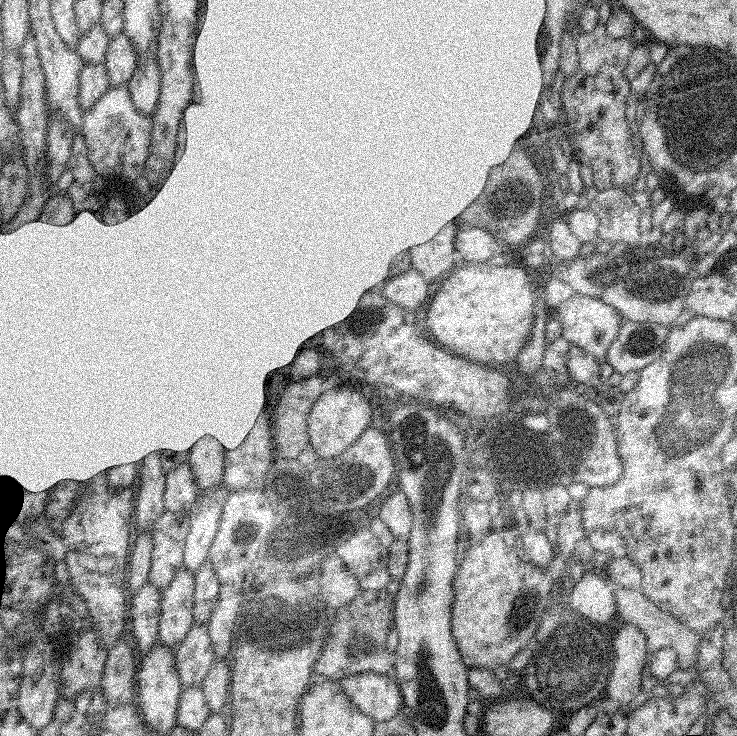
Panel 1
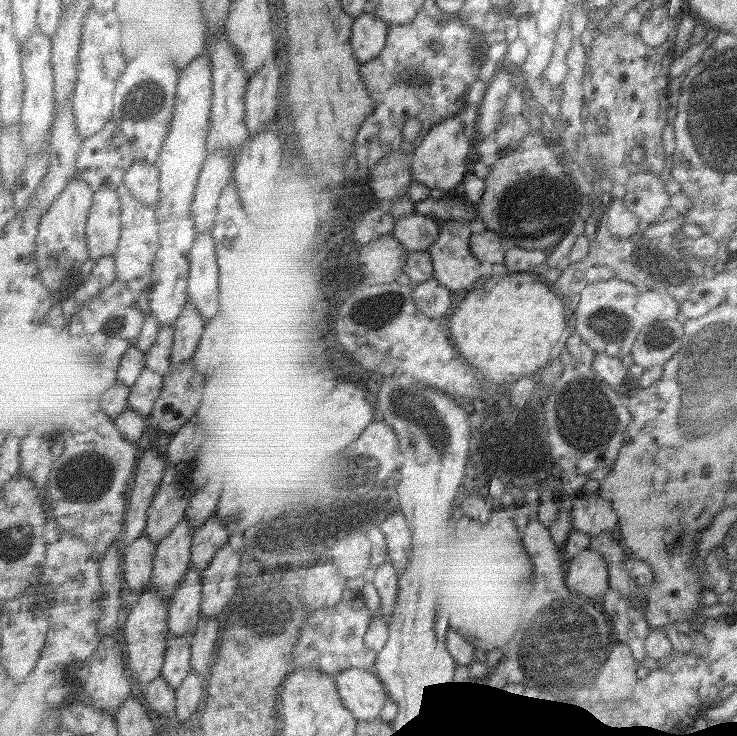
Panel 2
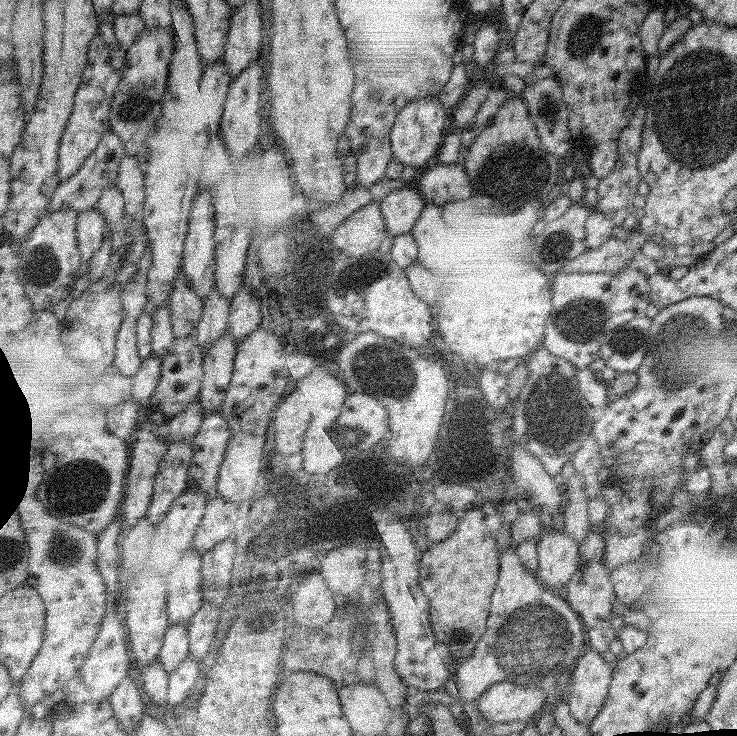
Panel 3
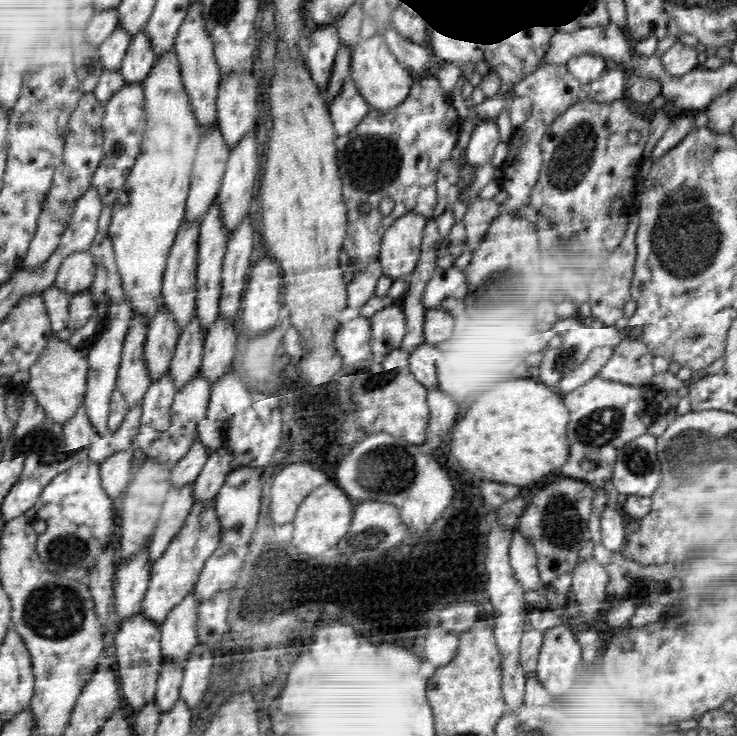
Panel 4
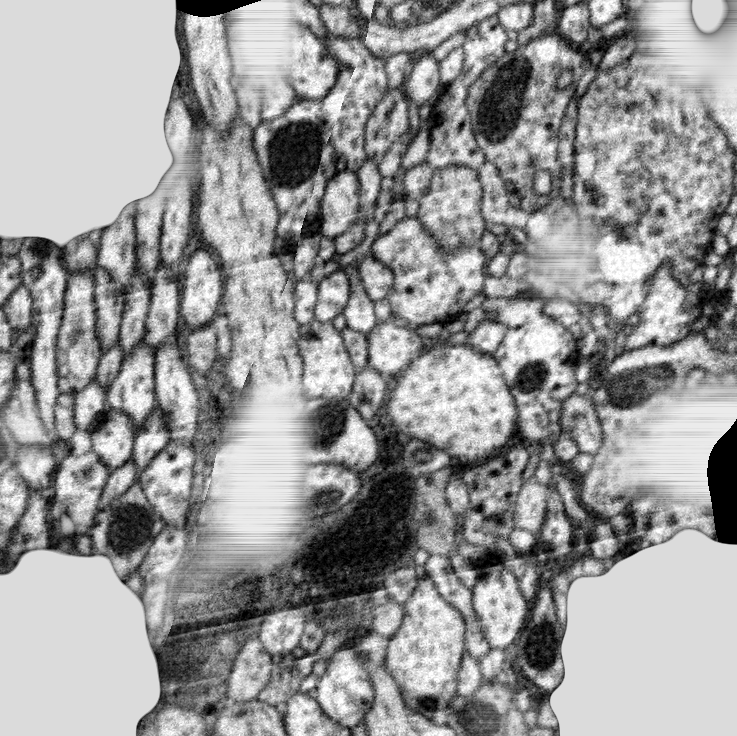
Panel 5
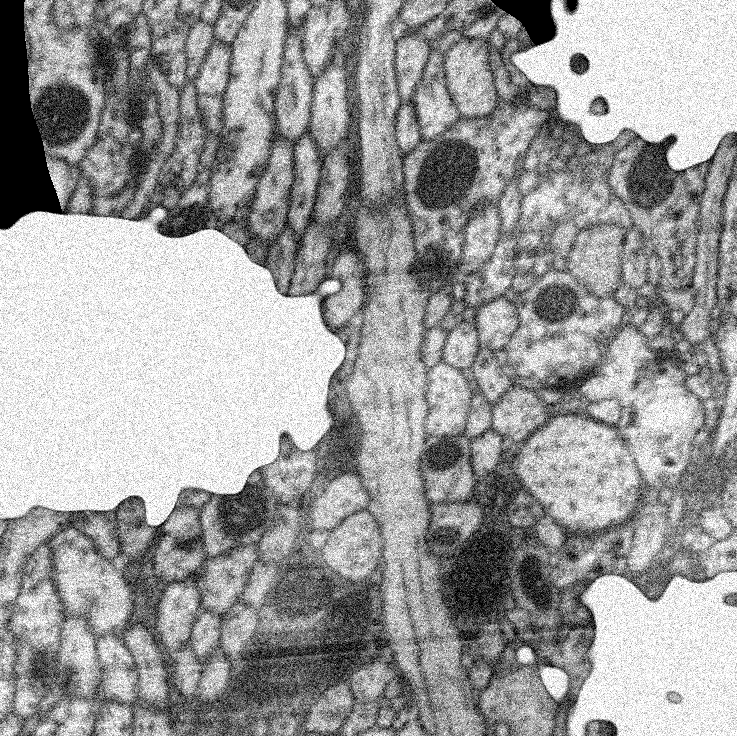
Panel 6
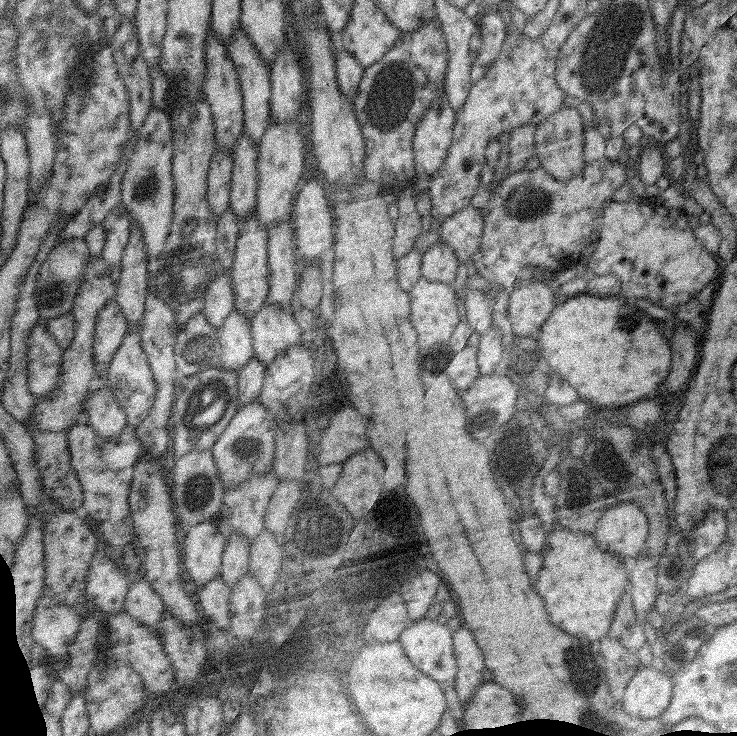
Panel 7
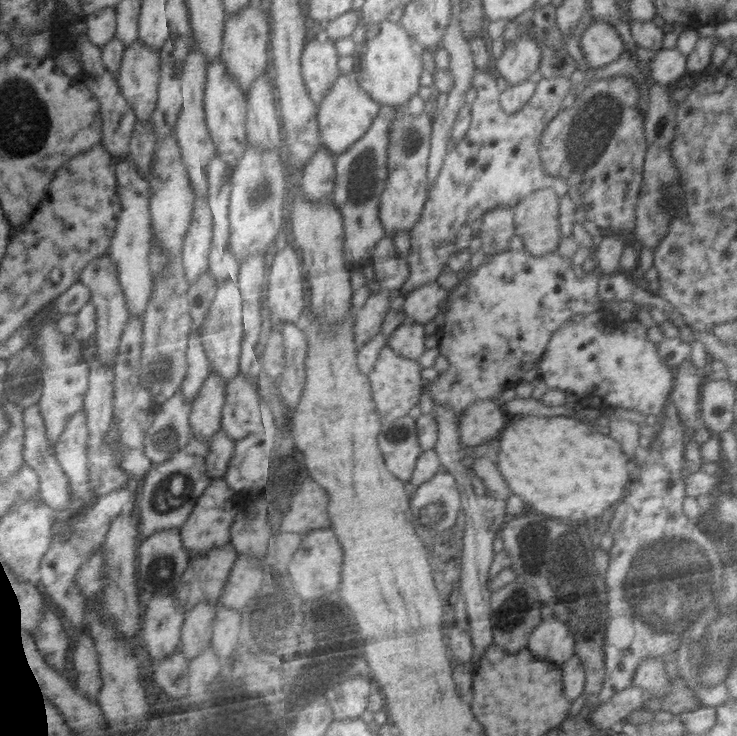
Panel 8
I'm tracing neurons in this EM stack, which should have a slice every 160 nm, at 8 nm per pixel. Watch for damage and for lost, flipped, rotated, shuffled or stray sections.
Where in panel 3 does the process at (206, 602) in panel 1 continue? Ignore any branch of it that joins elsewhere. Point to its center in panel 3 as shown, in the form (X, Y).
(220, 517)

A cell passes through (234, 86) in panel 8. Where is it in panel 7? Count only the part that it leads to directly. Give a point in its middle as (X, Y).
(255, 76)

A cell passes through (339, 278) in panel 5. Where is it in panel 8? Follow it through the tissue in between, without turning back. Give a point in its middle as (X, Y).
(409, 339)

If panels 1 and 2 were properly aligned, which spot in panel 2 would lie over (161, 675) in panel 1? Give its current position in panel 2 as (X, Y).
(142, 652)

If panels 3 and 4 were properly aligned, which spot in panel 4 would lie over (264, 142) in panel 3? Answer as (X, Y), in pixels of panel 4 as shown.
(251, 252)

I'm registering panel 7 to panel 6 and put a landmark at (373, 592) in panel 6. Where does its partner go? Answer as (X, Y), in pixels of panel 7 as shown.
(408, 494)

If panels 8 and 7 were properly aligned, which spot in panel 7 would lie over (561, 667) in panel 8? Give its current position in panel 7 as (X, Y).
(630, 557)

